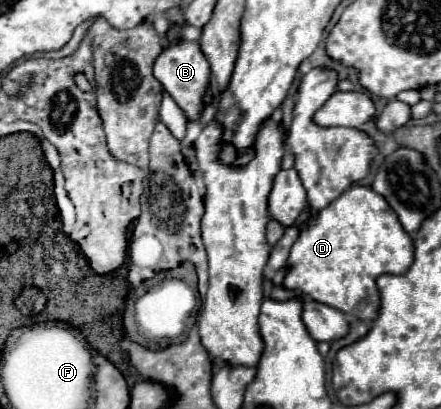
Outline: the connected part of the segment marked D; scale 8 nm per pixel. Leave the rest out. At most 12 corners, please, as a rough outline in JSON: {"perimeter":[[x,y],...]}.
{"perimeter":[[351,186],[299,232],[283,286],[371,322],[413,240]]}

